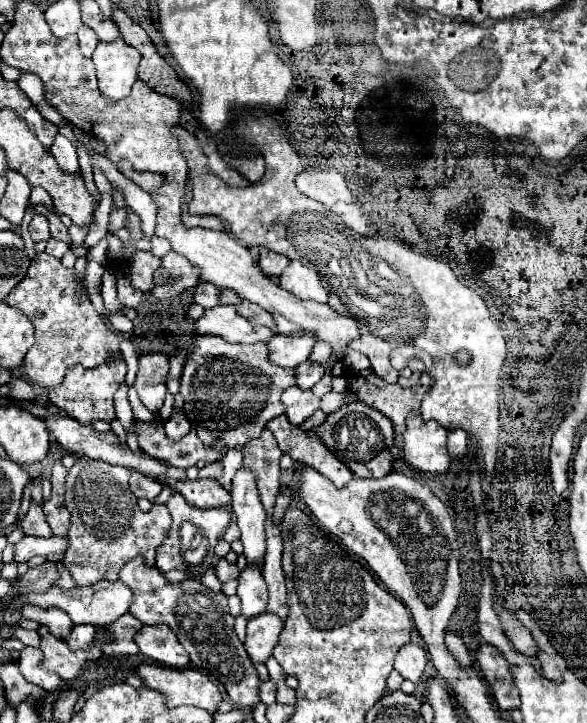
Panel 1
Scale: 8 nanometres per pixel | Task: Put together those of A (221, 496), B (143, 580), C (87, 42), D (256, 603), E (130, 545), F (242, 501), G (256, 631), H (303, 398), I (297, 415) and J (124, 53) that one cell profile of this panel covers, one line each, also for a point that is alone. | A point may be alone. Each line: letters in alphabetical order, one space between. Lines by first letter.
A
B
C
D
E
F
G
H I
J

